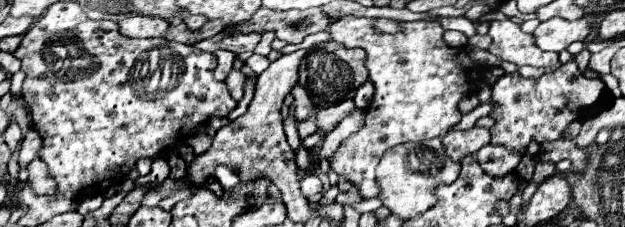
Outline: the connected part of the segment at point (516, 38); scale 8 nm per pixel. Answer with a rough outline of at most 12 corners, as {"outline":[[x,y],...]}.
{"outline":[[511,19],[493,21],[489,53],[515,65],[551,67],[559,53],[541,51]]}

